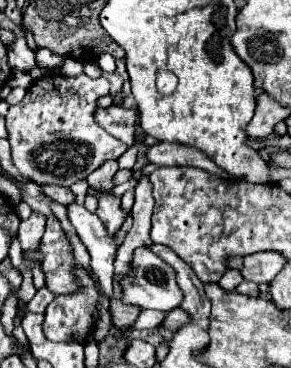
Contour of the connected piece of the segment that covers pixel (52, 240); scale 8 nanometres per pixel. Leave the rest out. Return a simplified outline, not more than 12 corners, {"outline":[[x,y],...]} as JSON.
{"outline":[[48,218],[40,248],[46,288],[70,292],[72,246]]}

